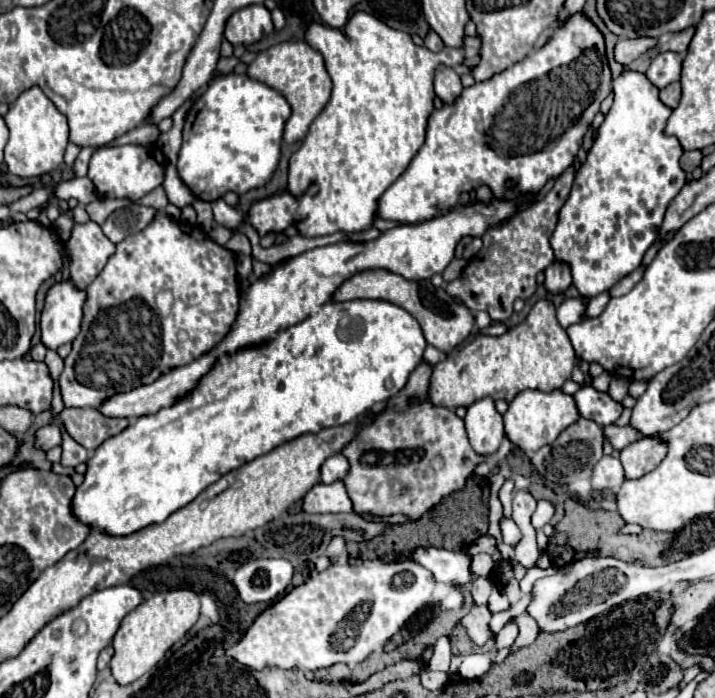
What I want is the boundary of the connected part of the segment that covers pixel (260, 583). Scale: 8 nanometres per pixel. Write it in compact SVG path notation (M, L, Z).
M252 559L234 575L234 587L244 603L270 603L292 583L294 567L286 559Z

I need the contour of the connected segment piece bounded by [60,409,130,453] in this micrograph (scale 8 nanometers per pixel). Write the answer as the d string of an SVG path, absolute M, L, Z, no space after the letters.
M64 409L60 419L64 421L72 439L86 447L90 453L96 451L106 439L124 431L130 423L128 419L106 417L98 409Z

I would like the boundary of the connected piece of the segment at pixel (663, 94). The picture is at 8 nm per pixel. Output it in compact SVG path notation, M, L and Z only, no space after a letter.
M672 83L668 87L664 87L660 91L660 99L664 105L668 105L670 109L676 109L678 103L680 103L680 97L682 97L682 89L680 89L680 83Z

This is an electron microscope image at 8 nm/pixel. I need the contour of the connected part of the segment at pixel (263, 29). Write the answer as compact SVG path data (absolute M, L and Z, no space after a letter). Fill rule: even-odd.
M248 5L232 13L224 37L232 45L252 45L274 31L270 11L264 5Z

